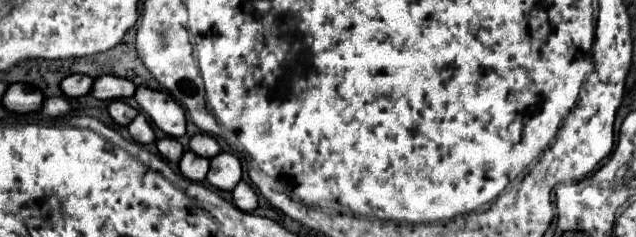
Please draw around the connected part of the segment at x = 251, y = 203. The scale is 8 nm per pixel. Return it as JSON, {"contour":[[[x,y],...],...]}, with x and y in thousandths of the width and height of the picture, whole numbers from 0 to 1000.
{"contour":[[[377,764],[377,772],[371,781],[371,797],[365,806],[365,831],[368,831],[368,857],[371,857],[381,890],[399,890],[399,882],[406,873],[406,823],[403,823],[399,797],[396,797],[390,772],[384,772],[384,764]]]}

